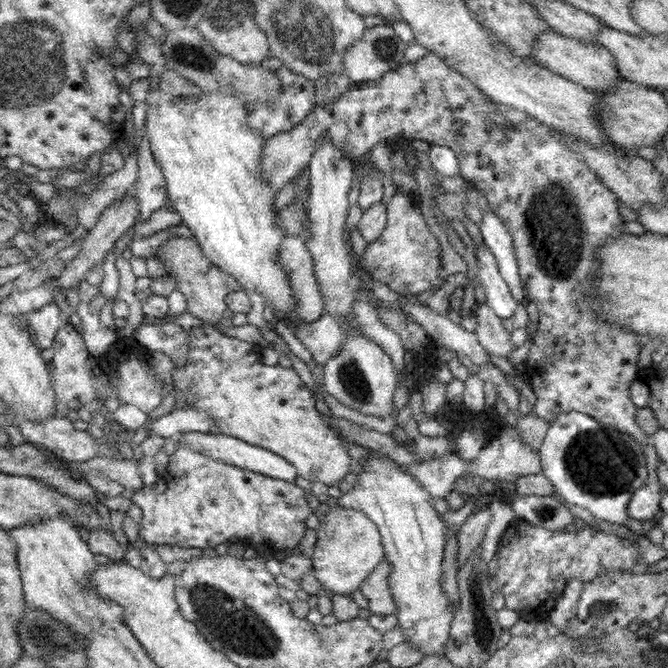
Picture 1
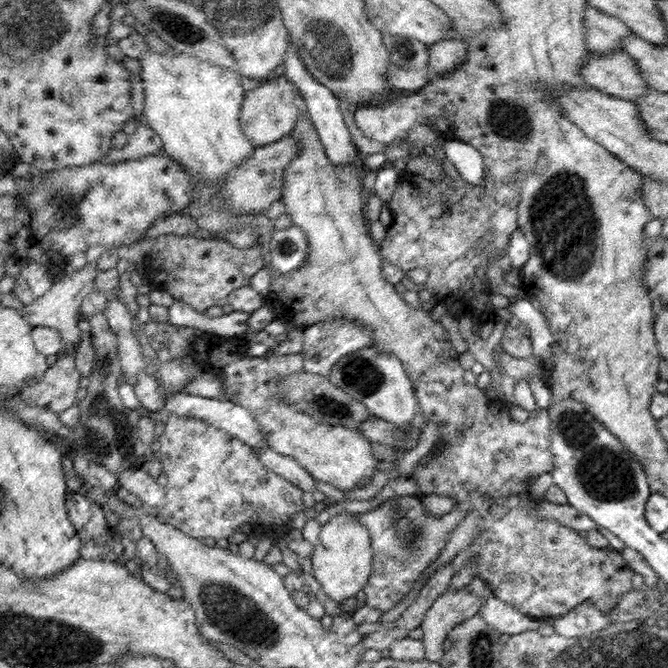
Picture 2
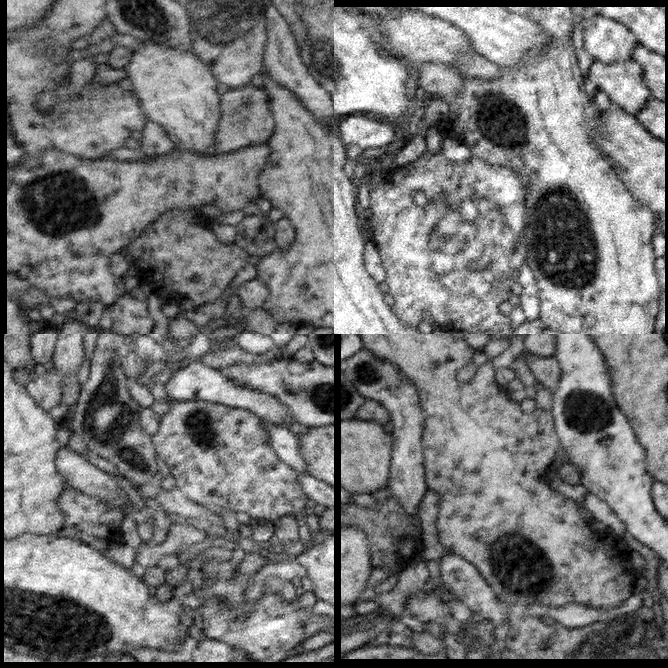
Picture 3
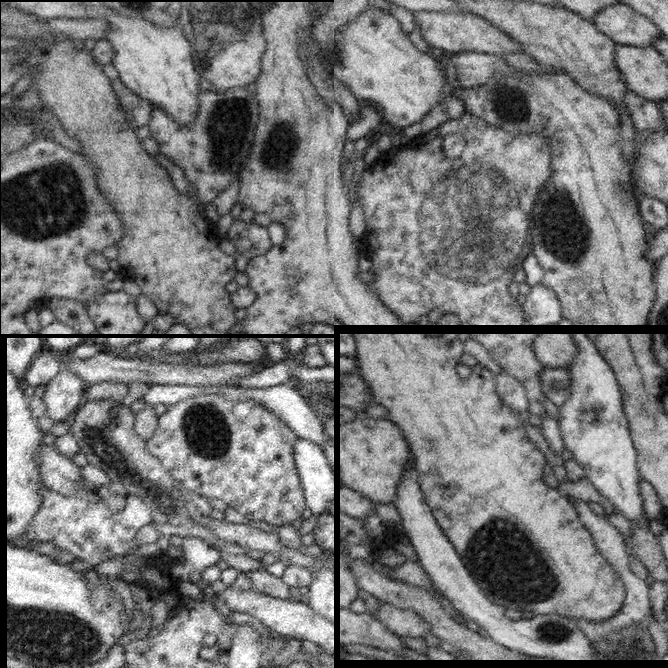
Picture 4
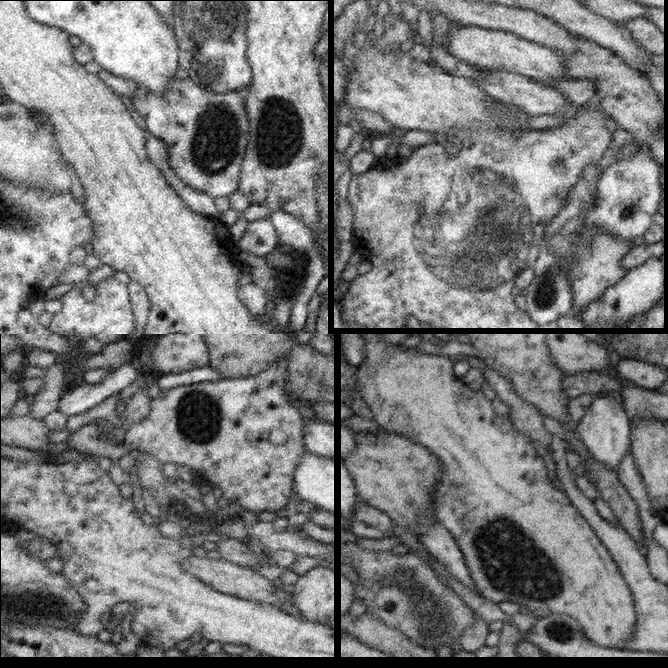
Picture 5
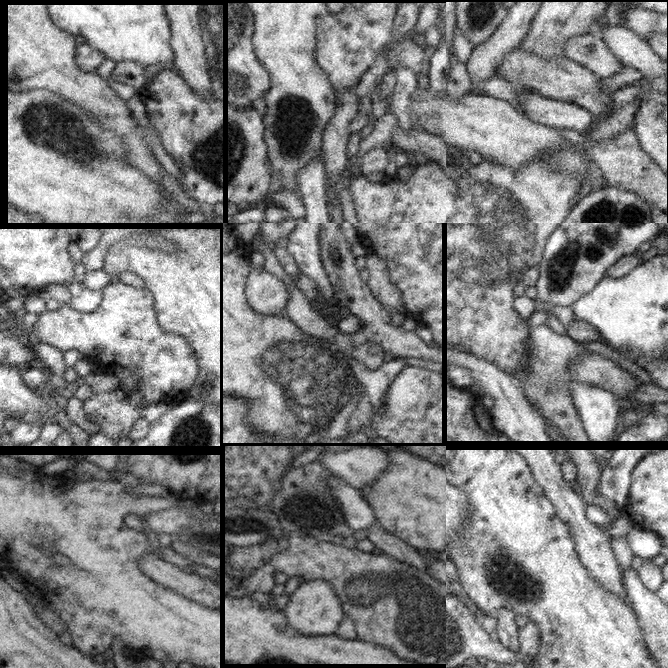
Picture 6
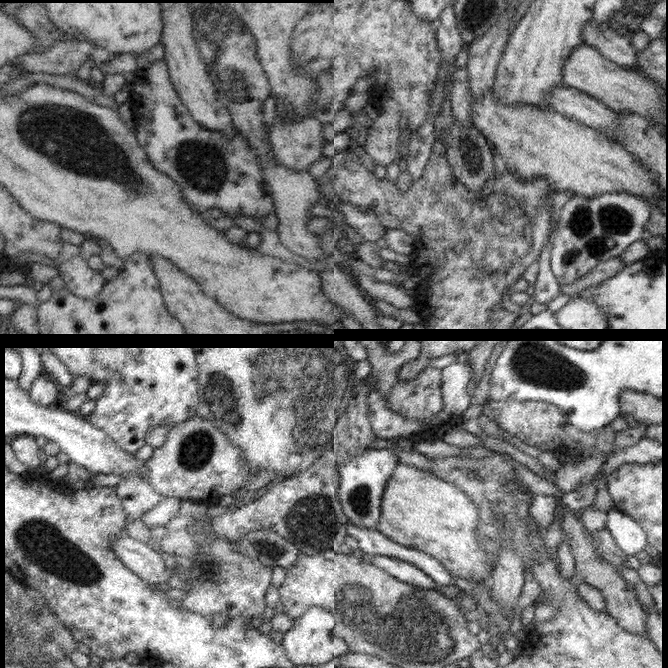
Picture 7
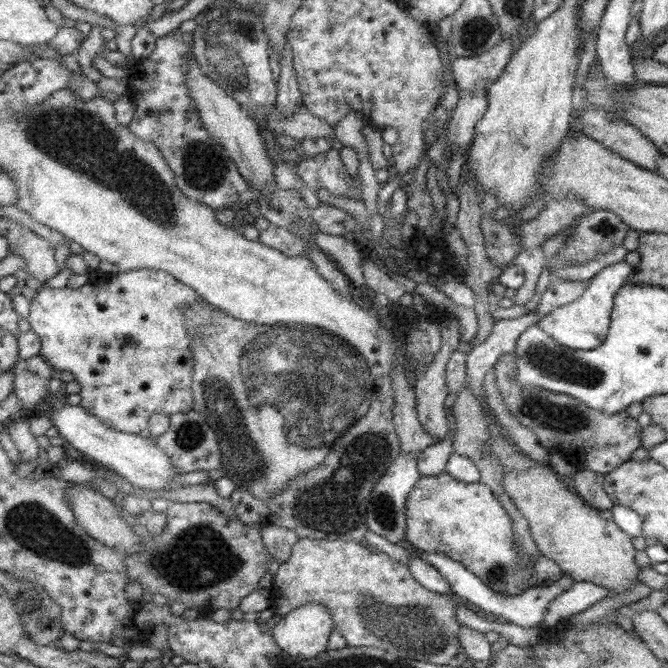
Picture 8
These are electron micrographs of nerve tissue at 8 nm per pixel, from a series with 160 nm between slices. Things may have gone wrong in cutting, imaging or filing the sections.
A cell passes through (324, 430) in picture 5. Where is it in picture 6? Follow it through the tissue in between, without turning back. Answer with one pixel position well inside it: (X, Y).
(359, 465)

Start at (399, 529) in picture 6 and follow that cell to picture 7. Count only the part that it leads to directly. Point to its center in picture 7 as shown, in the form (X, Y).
(418, 510)

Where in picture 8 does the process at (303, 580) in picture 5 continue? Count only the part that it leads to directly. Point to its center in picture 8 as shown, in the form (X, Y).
(304, 633)

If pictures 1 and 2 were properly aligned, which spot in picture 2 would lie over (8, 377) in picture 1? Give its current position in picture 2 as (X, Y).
(12, 378)

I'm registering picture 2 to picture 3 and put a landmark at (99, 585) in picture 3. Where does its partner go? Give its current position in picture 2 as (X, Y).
(94, 598)

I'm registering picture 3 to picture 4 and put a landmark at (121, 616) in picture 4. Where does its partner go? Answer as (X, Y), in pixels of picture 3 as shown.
(121, 602)

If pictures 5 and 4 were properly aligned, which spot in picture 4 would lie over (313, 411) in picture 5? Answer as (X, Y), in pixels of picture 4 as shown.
(323, 419)

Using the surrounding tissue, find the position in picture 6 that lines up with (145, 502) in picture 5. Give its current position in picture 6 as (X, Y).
(142, 523)

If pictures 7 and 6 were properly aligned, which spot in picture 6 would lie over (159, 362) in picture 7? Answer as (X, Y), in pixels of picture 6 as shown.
(149, 357)

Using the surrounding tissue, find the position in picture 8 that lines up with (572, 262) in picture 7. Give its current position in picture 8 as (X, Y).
(566, 271)

